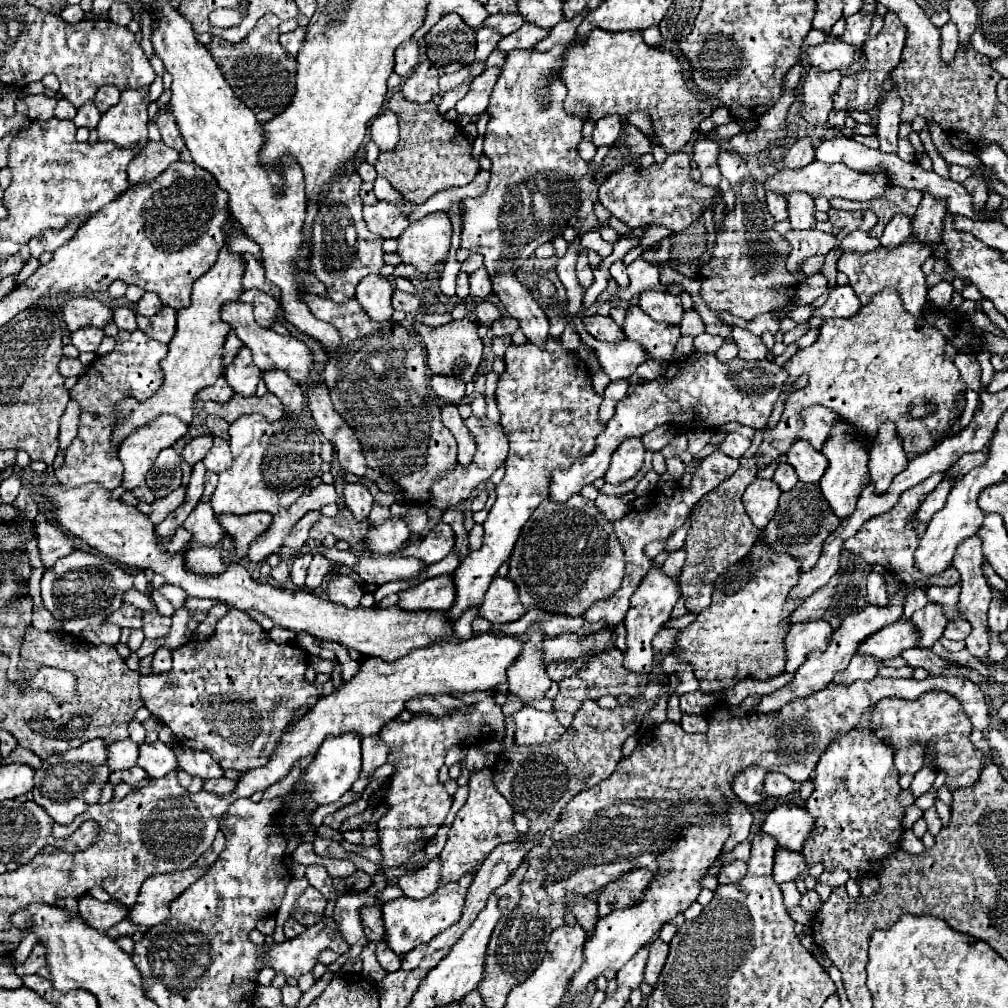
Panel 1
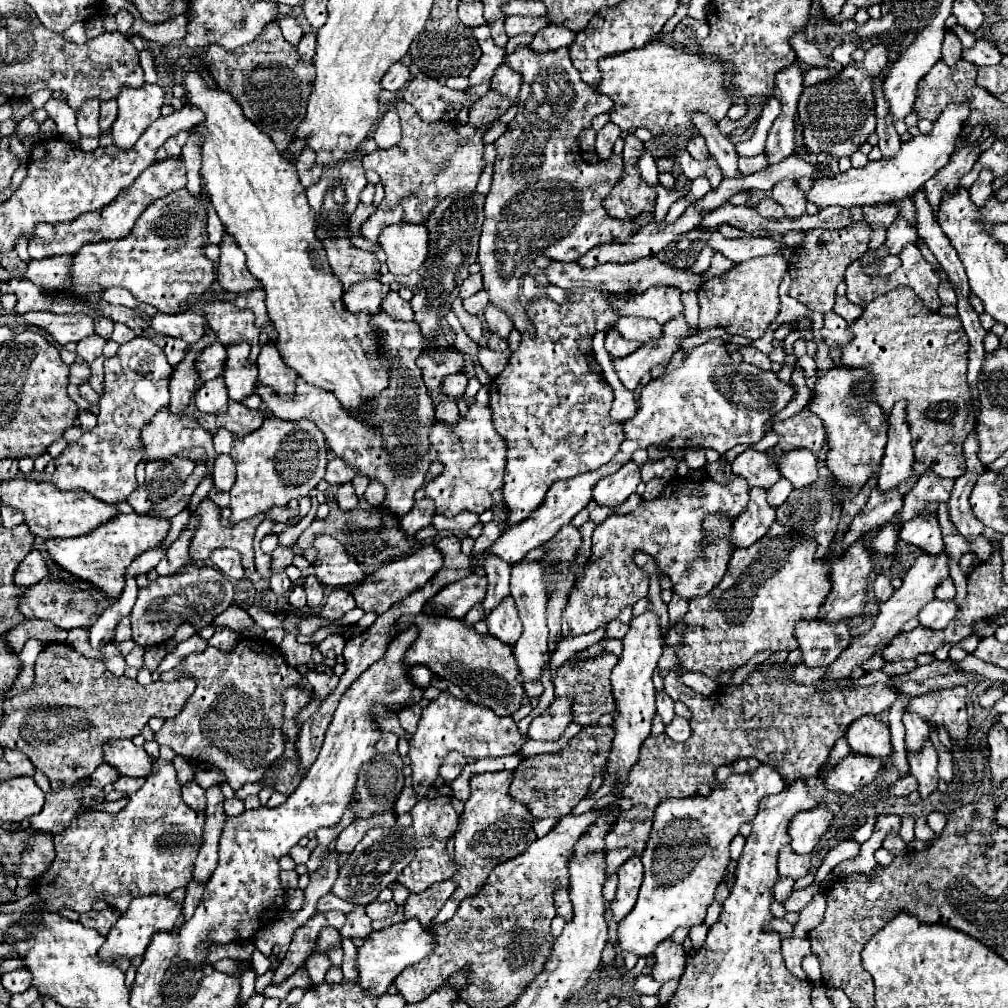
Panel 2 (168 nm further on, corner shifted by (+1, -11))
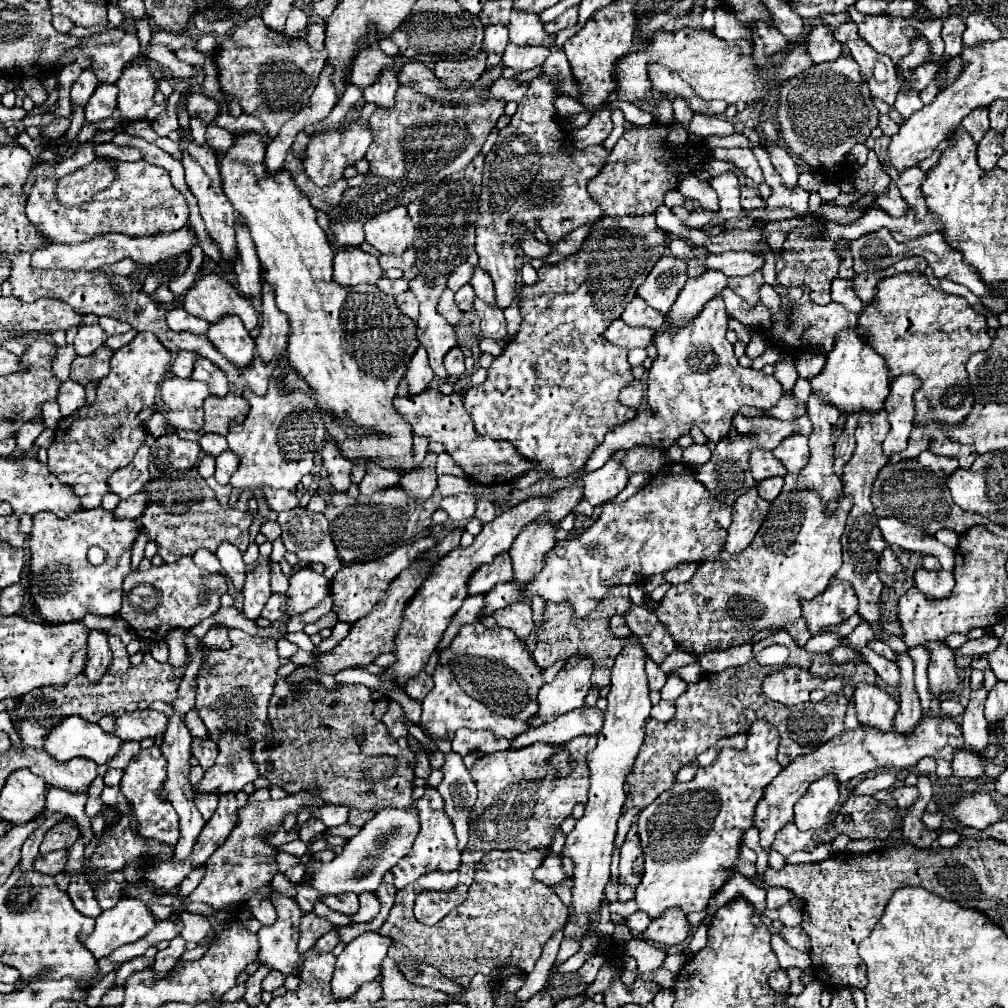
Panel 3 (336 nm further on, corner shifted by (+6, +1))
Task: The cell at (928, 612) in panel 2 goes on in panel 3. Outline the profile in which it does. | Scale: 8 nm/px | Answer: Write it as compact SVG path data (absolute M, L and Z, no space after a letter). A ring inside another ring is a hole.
M920 568L916 574L914 574L914 584L916 588L926 594L928 598L936 598L936 600L942 600L946 598L952 588L954 588L954 576L952 572L946 572L946 570L940 570L940 572L928 572L924 568Z

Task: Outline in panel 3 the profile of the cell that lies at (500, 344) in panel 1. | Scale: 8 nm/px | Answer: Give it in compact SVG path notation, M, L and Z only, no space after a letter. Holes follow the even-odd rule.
M476 298L474 310L480 318L480 328L482 328L484 338L494 338L494 340L504 340L506 338L506 320L504 320L500 308L490 306L490 304Z

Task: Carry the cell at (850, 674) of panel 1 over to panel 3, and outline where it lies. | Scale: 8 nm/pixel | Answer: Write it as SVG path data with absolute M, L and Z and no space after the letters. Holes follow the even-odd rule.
M862 622L846 640L850 642L850 646L854 646L856 650L860 650L860 648L864 648L870 640L874 640L876 636L874 636L874 632L872 632L872 628L868 626L868 622Z

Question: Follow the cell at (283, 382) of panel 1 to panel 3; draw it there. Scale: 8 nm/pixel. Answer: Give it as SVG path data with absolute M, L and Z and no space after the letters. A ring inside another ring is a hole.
M262 278L262 324L260 324L260 334L256 336L258 356L264 362L276 360L286 348L288 332L290 332L290 324L286 320L286 314L282 314L276 308L274 294Z

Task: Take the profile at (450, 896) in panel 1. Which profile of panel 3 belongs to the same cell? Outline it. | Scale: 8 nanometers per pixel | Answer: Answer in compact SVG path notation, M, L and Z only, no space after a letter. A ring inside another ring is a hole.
M364 932L346 944L344 952L338 956L332 992L336 998L352 996L362 984L376 980L382 974L382 962L394 940L382 936L380 932Z

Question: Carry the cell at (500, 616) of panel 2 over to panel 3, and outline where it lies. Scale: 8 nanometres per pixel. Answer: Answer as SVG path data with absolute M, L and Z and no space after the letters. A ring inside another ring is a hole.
M522 600L518 604L510 604L492 614L496 624L502 628L512 630L518 638L526 638L532 630L532 610L530 600Z

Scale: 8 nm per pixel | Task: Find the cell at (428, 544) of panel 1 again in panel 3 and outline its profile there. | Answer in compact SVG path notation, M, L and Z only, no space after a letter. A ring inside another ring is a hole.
M424 536L412 544L396 548L392 554L388 554L384 558L378 558L372 562L344 564L330 582L330 594L334 598L332 610L338 614L338 620L354 624L362 616L366 616L374 608L374 604L386 594L386 588L390 586L390 582L396 580L402 570L410 568L410 564L414 564L414 560L418 560L420 554L424 554L428 548L434 548L434 546L436 546L436 540L432 536Z

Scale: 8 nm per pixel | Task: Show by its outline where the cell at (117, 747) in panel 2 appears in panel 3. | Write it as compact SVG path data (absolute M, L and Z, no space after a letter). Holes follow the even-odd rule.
M70 716L52 730L44 748L60 762L84 756L96 764L106 764L120 752L122 740L104 732L98 724L90 724L80 716Z

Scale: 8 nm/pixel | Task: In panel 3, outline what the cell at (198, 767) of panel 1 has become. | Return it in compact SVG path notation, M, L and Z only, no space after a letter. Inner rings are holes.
M198 866L198 868L194 868L184 880L182 880L182 884L180 884L180 894L182 896L186 896L186 894L190 894L198 884L200 884L200 880L202 880L202 876L204 876L204 866Z

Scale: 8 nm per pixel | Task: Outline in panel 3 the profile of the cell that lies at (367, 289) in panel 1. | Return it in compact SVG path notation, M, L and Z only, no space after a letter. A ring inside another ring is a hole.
M360 248L340 250L334 256L334 282L346 288L358 284L376 284L384 276L384 270L378 264L378 258L362 252Z

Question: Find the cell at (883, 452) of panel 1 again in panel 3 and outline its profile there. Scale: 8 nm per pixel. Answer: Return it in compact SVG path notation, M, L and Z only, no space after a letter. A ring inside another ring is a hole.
M912 374L898 376L890 384L890 394L884 404L890 422L890 434L882 444L886 456L902 452L908 444L908 436L912 432L912 420L914 420L912 394L916 388L920 388L920 380L918 376Z

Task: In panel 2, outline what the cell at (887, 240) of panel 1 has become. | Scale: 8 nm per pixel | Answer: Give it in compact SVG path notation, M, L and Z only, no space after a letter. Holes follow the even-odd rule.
M897 216L897 218L893 220L893 224L887 228L885 248L887 248L891 254L899 254L905 244L917 242L917 238L919 238L919 236L917 236L915 228L913 228L903 216Z

